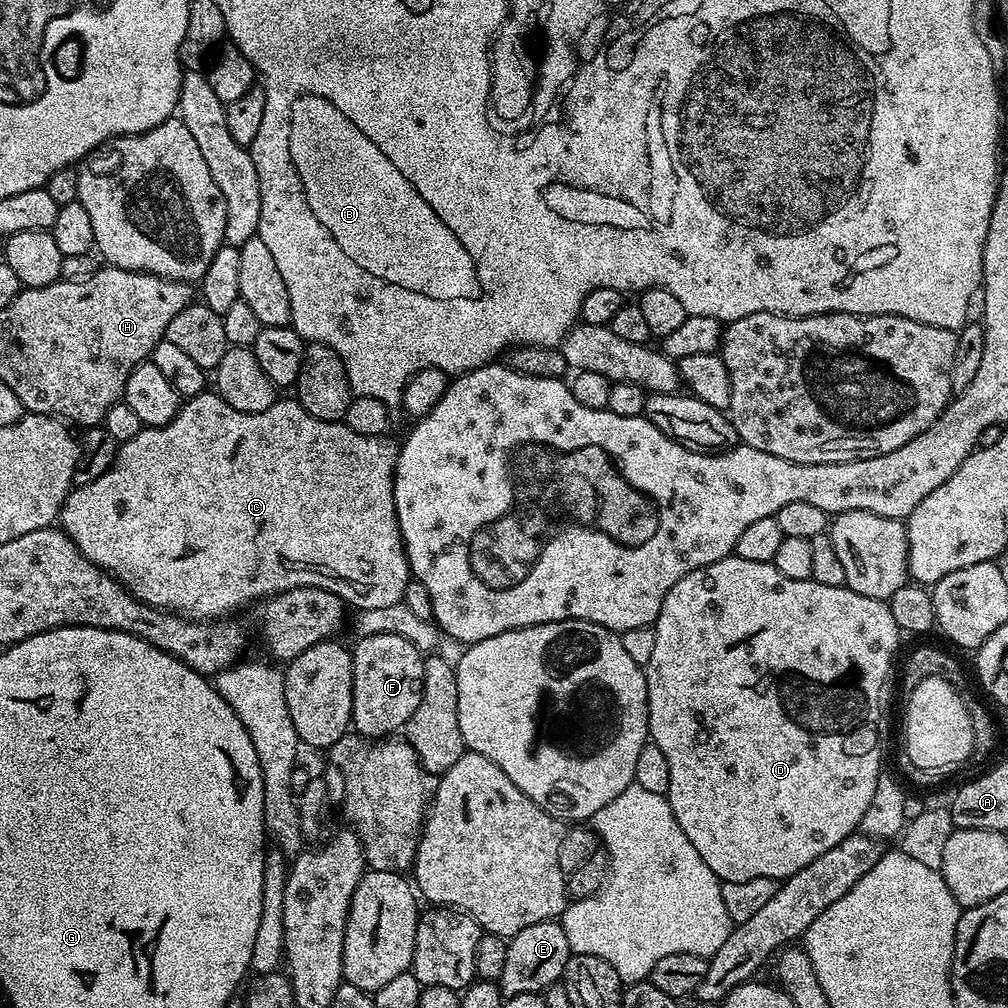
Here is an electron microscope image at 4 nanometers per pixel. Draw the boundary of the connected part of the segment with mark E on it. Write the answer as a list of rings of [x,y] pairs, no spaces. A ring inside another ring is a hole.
[[[556,920],[534,922],[534,926],[526,926],[526,930],[518,930],[508,940],[506,962],[502,966],[502,974],[498,981],[501,993],[505,997],[518,994],[540,994],[544,989],[557,983],[563,977],[568,957],[573,955],[566,942],[566,930]]]

